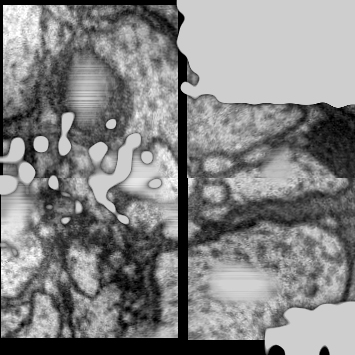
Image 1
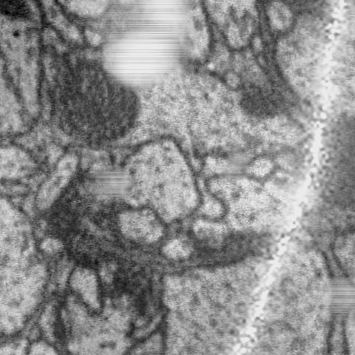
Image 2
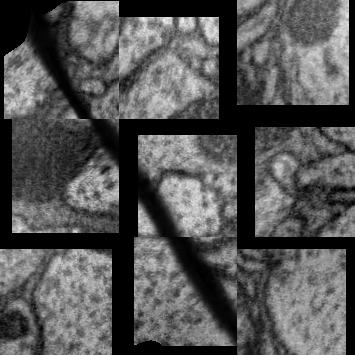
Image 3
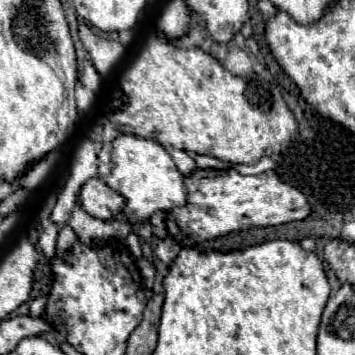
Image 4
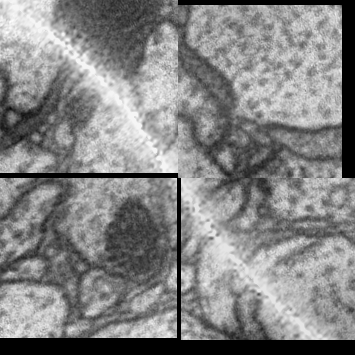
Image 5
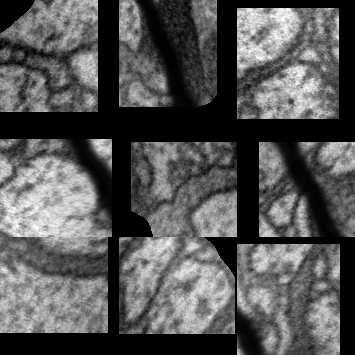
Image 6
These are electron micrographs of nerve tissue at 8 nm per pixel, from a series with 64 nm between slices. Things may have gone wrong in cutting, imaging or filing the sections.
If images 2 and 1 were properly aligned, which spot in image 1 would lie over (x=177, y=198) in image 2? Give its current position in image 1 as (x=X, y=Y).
(x=169, y=186)

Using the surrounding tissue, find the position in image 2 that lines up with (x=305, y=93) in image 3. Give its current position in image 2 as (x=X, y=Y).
(x=25, y=107)

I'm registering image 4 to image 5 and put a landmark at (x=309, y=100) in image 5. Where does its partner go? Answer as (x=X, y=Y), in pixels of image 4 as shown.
(x=185, y=332)

